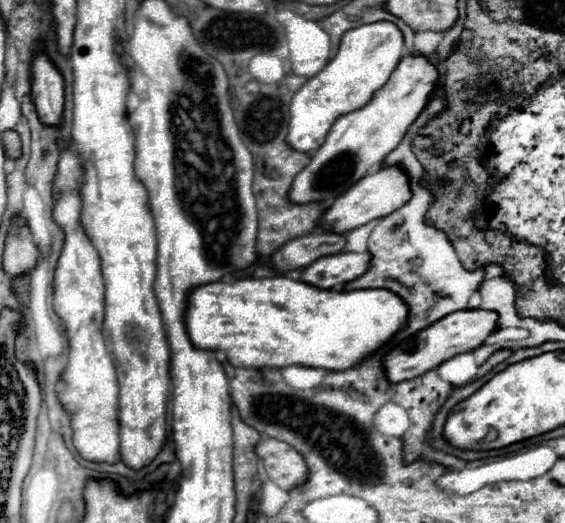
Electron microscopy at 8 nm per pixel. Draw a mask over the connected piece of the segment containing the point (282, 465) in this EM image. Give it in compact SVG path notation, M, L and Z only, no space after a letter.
M270 438L256 446L256 454L264 460L268 478L278 484L282 490L290 492L308 482L310 470L304 458L286 442Z

